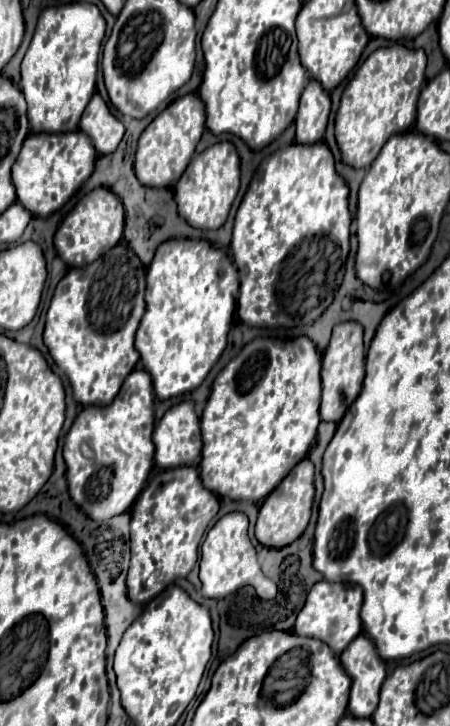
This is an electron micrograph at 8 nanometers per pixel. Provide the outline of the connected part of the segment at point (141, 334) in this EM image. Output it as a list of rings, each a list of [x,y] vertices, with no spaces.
[[[169,238],[157,246],[147,270],[147,310],[135,336],[135,348],[153,378],[159,400],[191,392],[205,380],[227,346],[237,294],[237,268],[229,254],[213,242]]]

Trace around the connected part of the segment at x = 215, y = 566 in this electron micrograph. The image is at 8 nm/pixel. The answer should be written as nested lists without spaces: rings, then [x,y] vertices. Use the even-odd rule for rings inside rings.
[[[229,512],[221,516],[215,526],[207,532],[203,540],[203,558],[199,564],[199,578],[201,578],[201,592],[205,598],[225,598],[227,594],[235,592],[237,588],[251,584],[255,586],[257,594],[265,600],[273,600],[277,594],[277,586],[261,574],[257,552],[247,536],[247,516],[243,512]]]

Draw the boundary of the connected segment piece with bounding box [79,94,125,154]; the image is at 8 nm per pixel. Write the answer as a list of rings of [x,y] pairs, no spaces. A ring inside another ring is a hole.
[[[93,94],[93,98],[89,100],[83,116],[81,116],[81,122],[79,122],[79,128],[89,134],[95,150],[99,154],[111,154],[117,144],[121,142],[123,138],[123,124],[111,114],[109,106],[103,102],[103,98],[99,94]]]

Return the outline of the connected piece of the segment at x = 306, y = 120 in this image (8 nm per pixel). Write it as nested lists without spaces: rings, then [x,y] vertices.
[[[311,78],[299,100],[299,110],[295,118],[295,126],[297,126],[295,140],[301,144],[321,142],[325,136],[329,110],[331,110],[329,92],[317,80]]]

